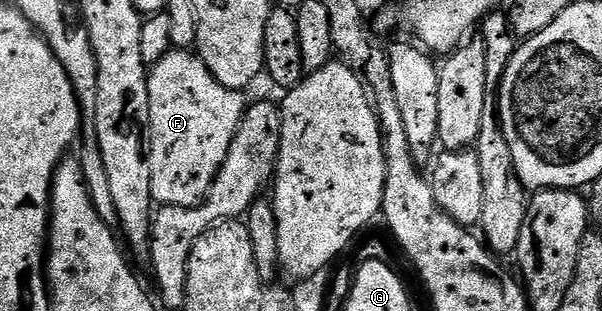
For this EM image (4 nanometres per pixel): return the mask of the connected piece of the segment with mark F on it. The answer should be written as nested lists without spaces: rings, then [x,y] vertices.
[[[173,50],[148,73],[150,122],[148,161],[152,199],[157,205],[189,209],[202,203],[210,190],[230,142],[244,117],[245,93],[228,89],[192,50]]]

